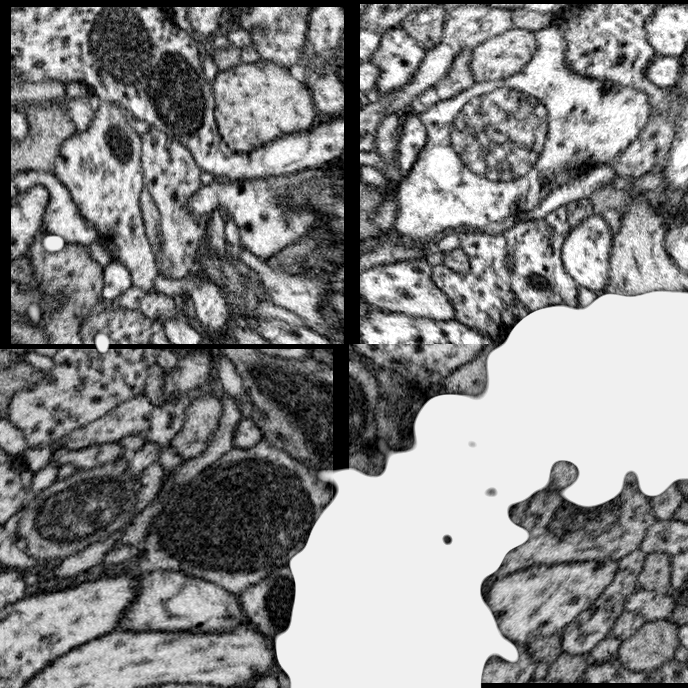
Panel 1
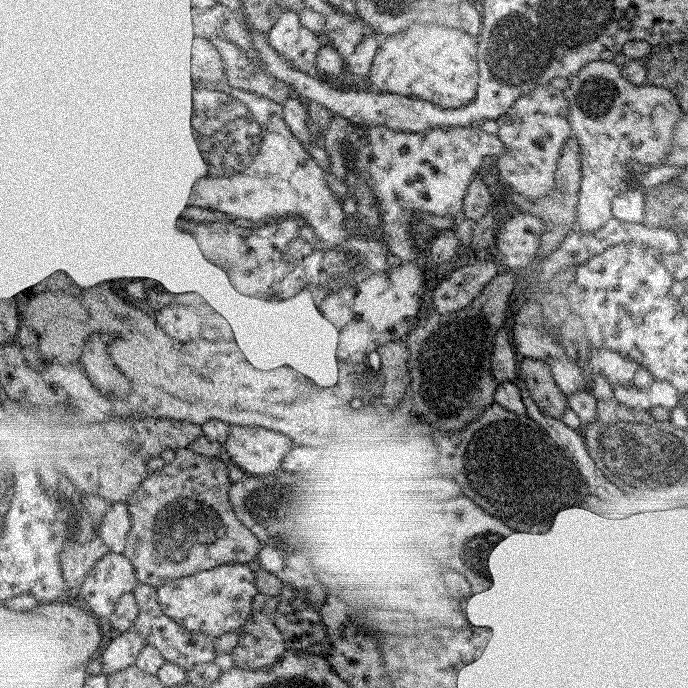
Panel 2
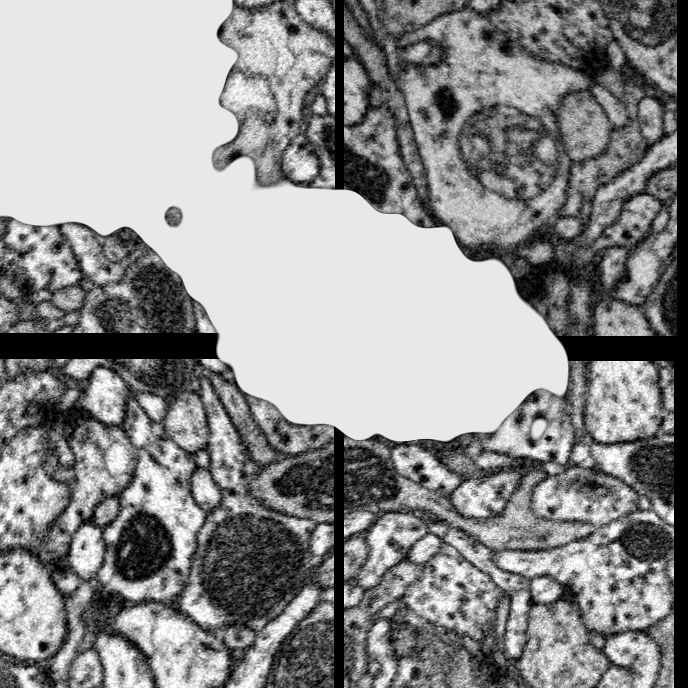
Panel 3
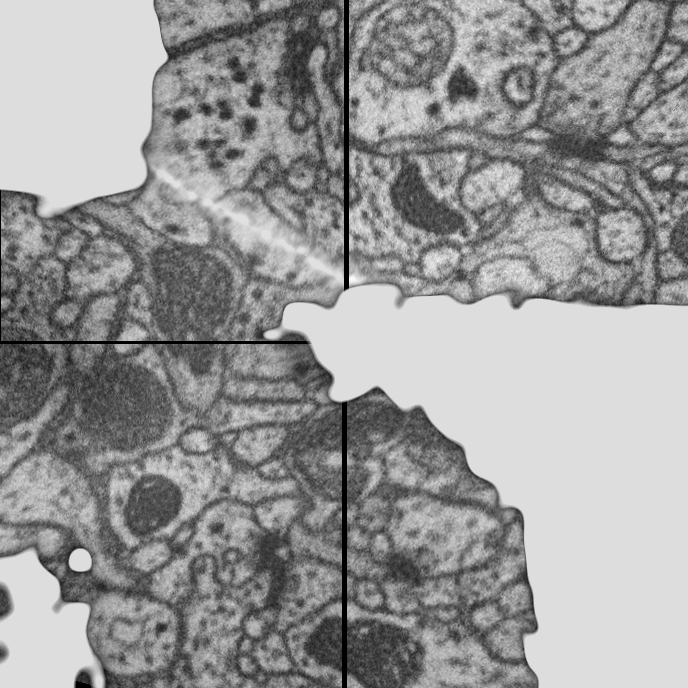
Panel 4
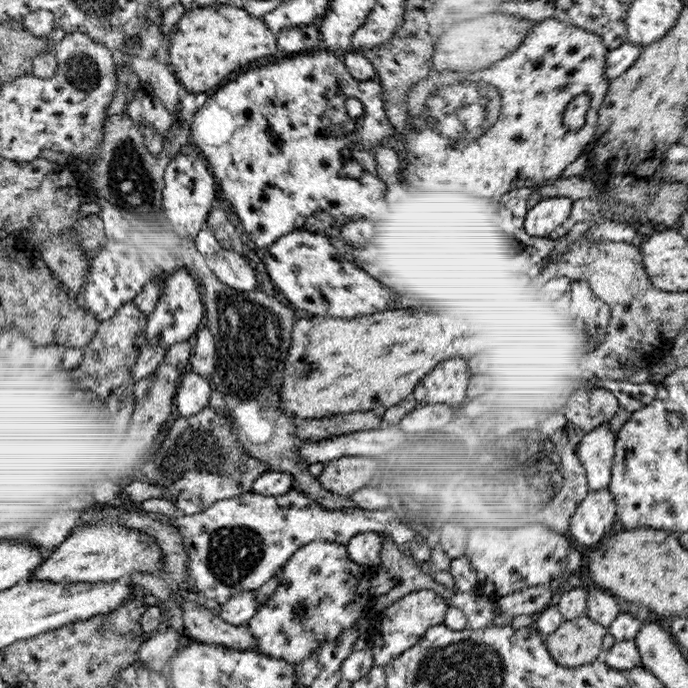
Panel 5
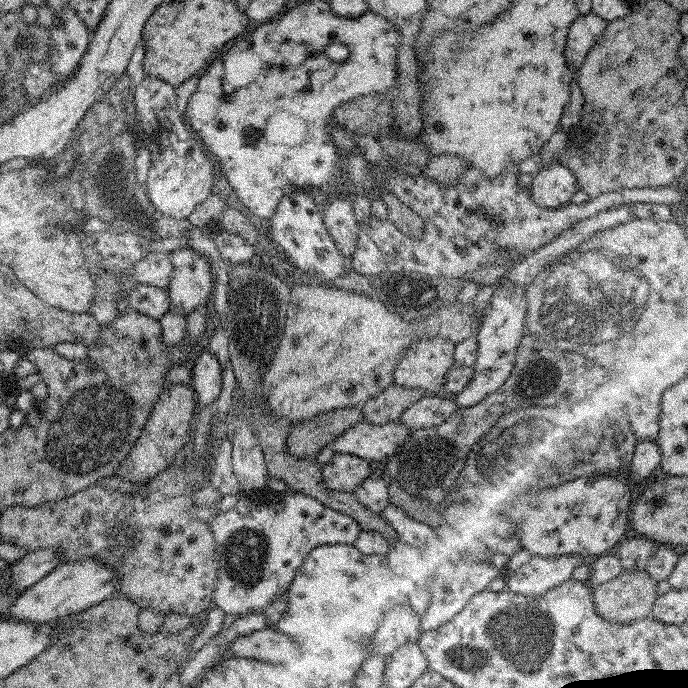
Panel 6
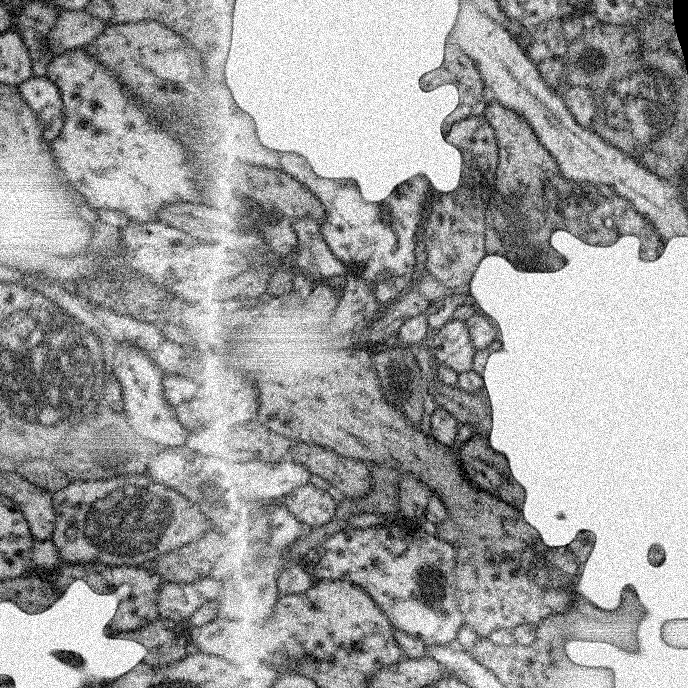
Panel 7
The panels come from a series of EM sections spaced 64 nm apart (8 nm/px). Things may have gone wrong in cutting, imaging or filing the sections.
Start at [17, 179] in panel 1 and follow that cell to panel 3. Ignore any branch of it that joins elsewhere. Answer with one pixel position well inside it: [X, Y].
[633, 651]

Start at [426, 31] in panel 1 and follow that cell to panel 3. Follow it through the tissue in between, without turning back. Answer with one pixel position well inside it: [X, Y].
[663, 184]

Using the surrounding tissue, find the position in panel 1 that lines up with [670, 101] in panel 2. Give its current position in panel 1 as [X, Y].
[59, 161]

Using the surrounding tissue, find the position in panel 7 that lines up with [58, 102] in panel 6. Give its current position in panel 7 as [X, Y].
[564, 128]

